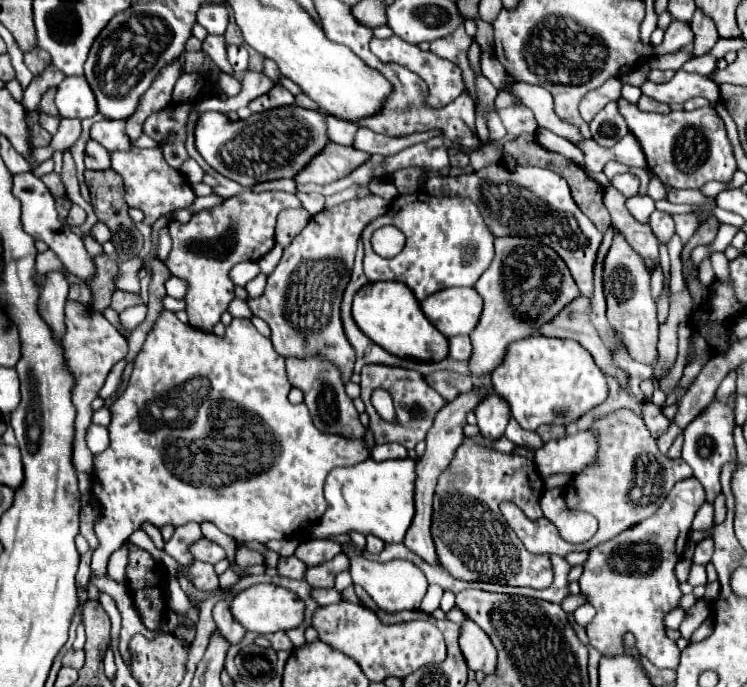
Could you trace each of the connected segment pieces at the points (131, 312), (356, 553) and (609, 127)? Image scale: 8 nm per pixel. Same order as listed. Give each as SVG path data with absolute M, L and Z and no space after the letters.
M140 304L140 306L132 306L132 308L126 308L122 314L120 314L120 326L124 332L132 332L142 320L146 318L146 306Z
M348 546L346 554L350 558L350 574L352 574L354 584L360 584L370 594L370 598L378 604L380 610L400 612L400 610L420 608L420 602L426 594L428 582L426 582L426 576L422 574L422 570L416 568L412 562L408 562L408 560L392 560L386 564L372 562L372 560L364 558L360 550L350 548L350 546Z
M616 102L606 104L594 116L594 120L590 122L590 132L592 132L592 140L606 148L612 148L628 132L626 122L616 108Z

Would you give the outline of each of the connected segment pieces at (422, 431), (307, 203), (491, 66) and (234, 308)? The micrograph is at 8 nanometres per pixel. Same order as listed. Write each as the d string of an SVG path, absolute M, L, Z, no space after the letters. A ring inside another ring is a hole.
M368 364L362 368L362 402L366 404L366 412L370 416L370 424L368 428L374 434L376 444L388 444L388 442L396 442L406 446L408 450L412 450L420 440L426 438L428 428L434 422L436 412L446 404L446 400L432 390L432 386L428 386L428 382L424 382L424 376L414 372L414 370L404 370L404 368L392 368L392 366L380 366L380 364ZM374 388L384 388L390 392L392 400L394 400L394 408L396 408L396 420L394 422L386 422L378 416L378 412L372 408L370 404L370 394Z
M296 192L298 200L302 202L302 206L312 214L316 216L318 212L324 210L324 196L322 194L304 194L304 192Z
M482 52L480 64L482 64L484 76L494 84L494 88L498 92L502 92L502 84L506 82L506 70L504 70L504 66L496 58L492 58L492 54L488 54L488 52Z
M234 298L228 306L227 311L233 318L249 318L252 317L252 312L247 304L247 301Z

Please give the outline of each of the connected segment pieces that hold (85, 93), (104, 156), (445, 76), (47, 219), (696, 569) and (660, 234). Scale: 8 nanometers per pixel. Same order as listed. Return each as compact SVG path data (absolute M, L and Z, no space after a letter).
M66 76L56 88L55 104L62 118L90 118L98 112L96 96L84 76Z
M88 140L84 162L88 170L106 170L110 168L110 152L104 146L100 146L96 140Z
M392 36L392 38L386 38L386 40L372 38L372 40L370 40L370 50L372 50L382 62L396 62L396 64L402 64L402 66L406 66L408 70L416 72L416 74L428 84L430 96L428 96L426 100L428 100L428 104L430 104L432 108L440 108L440 106L450 104L454 98L458 98L458 96L466 90L464 80L462 80L462 74L460 74L460 68L458 68L454 62L444 60L444 58L436 56L434 52L422 52L418 46L408 44L408 42L400 40L398 36Z
M26 172L26 174L16 174L14 176L14 188L12 188L14 196L22 202L22 226L24 230L34 238L34 240L42 240L48 244L48 248L60 258L60 262L64 264L64 268L78 276L82 282L90 282L96 276L96 264L94 258L86 252L84 242L80 236L76 236L66 222L60 220L58 212L56 212L56 204L52 194L48 192L48 188L44 186L44 182L40 178L36 178L34 174Z
M694 564L692 570L690 570L690 578L688 578L688 582L690 582L692 586L706 584L706 566L702 566L702 564Z
M654 210L650 216L650 226L660 244L668 244L670 238L674 236L674 222L672 222L672 216L666 212Z

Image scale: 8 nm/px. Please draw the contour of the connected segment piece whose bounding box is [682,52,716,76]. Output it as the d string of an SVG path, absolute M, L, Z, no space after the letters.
M710 52L710 54L702 56L702 58L690 58L682 68L684 68L686 72L696 72L696 74L706 76L706 74L712 73L714 66L716 66L716 58L714 58L712 52Z

